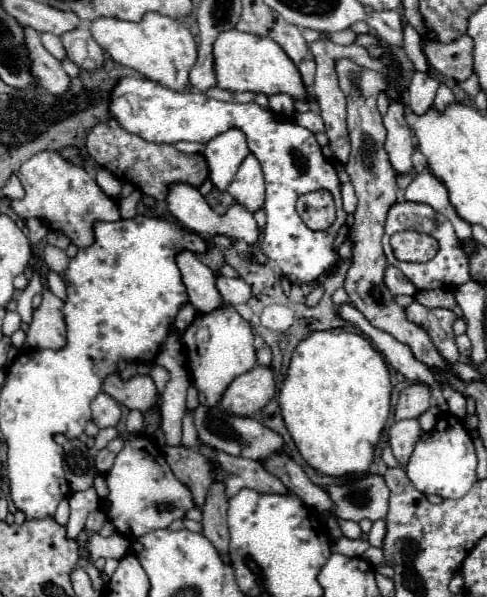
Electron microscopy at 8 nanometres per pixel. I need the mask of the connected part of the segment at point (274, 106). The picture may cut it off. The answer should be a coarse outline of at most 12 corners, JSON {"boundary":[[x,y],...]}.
{"boundary":[[287,94],[269,97],[269,107],[282,115],[294,113],[294,101]]}

